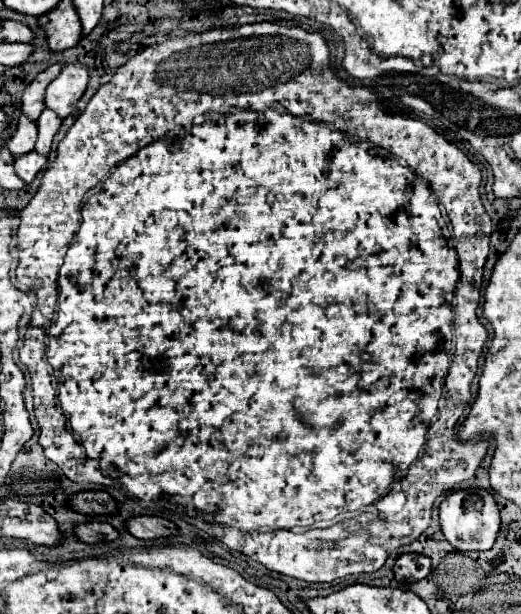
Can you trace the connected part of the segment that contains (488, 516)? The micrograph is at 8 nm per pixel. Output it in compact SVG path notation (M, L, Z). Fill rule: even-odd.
M458 490L450 494L440 504L440 528L444 538L458 550L458 552L486 552L494 546L496 534L500 530L500 514L494 498L484 490L478 494L468 494Z

